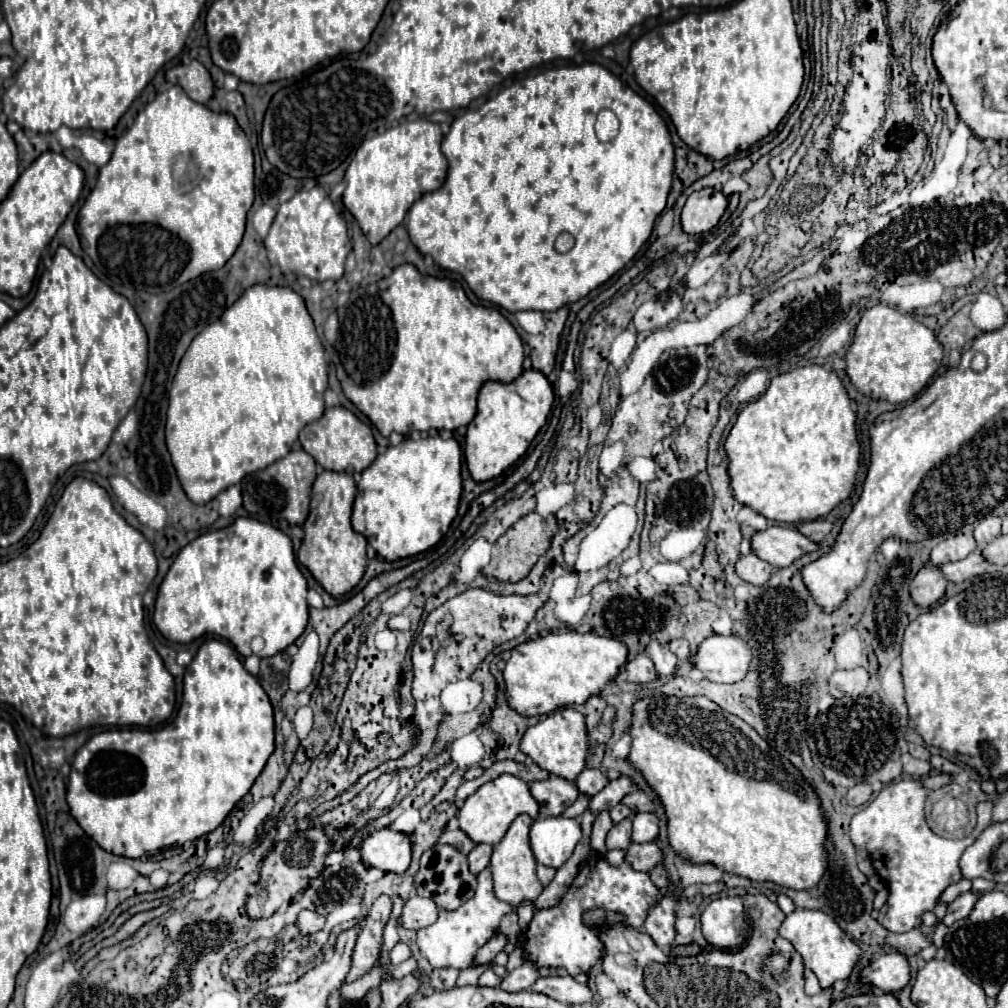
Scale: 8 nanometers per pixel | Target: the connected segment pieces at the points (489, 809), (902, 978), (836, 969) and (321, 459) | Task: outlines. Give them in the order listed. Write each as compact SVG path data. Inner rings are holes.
M502 774L492 782L486 782L480 786L472 796L466 798L462 808L458 810L456 818L460 822L460 830L474 842L474 844L498 844L502 840L502 834L506 834L510 822L518 814L528 814L530 818L538 816L538 802L528 790L528 784L522 782L520 778L514 778L512 774Z
M888 952L878 954L860 970L860 984L870 984L886 994L900 992L910 980L910 966L904 954Z
M820 910L790 912L780 926L780 936L792 942L792 946L802 956L804 966L816 974L822 988L832 986L836 980L846 980L860 958L858 944L846 938L844 930L828 914L822 914Z
M342 406L326 408L324 416L312 424L306 424L304 430L298 436L302 448L324 468L334 472L362 472L376 454L376 442L372 436L372 430L368 424L364 424L358 416L354 416L350 410Z

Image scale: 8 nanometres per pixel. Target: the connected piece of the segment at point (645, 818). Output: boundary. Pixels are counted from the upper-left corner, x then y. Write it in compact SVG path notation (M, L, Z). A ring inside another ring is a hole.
M634 814L632 820L632 842L652 842L658 834L658 818L654 814Z

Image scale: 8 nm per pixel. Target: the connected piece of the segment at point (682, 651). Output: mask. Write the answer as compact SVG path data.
M678 638L678 640L670 640L670 650L680 658L680 660L686 660L690 658L690 648L688 648L688 642L684 638Z

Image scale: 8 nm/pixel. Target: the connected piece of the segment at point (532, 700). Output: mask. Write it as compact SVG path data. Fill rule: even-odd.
M574 630L556 634L550 632L548 636L540 636L512 648L510 658L502 670L506 702L522 716L550 714L560 706L584 704L590 696L600 694L600 690L614 680L626 660L626 646L614 638L578 634Z

